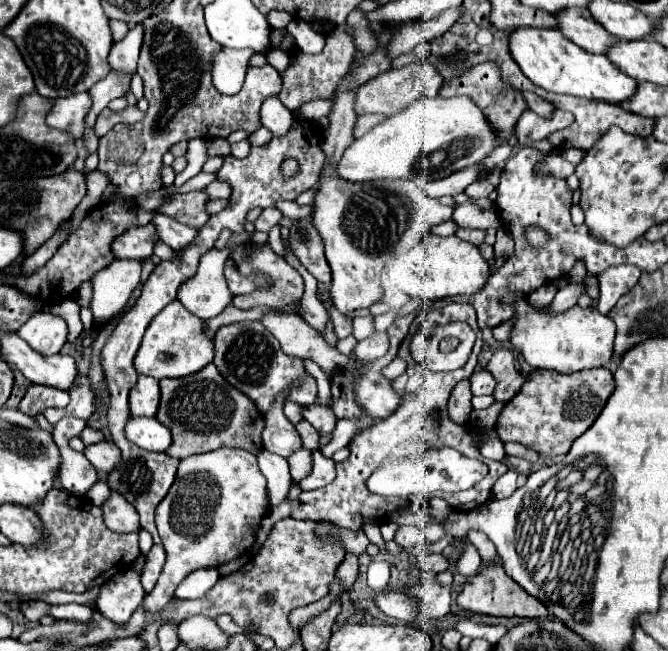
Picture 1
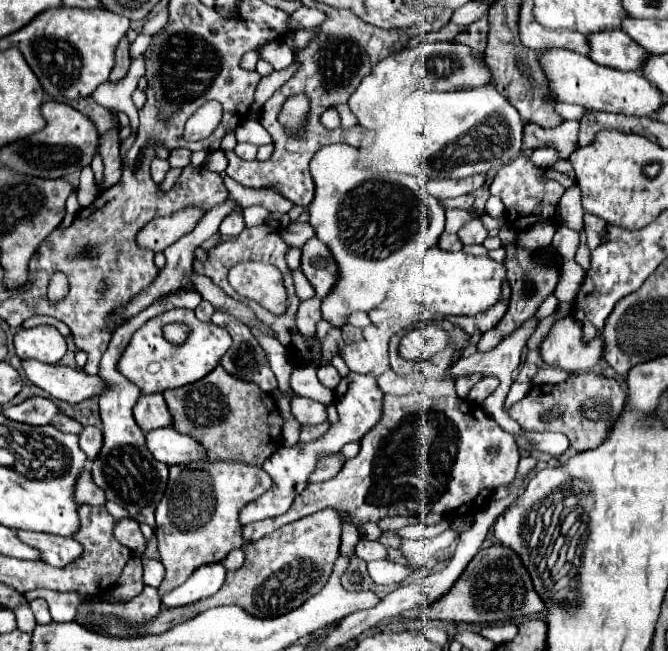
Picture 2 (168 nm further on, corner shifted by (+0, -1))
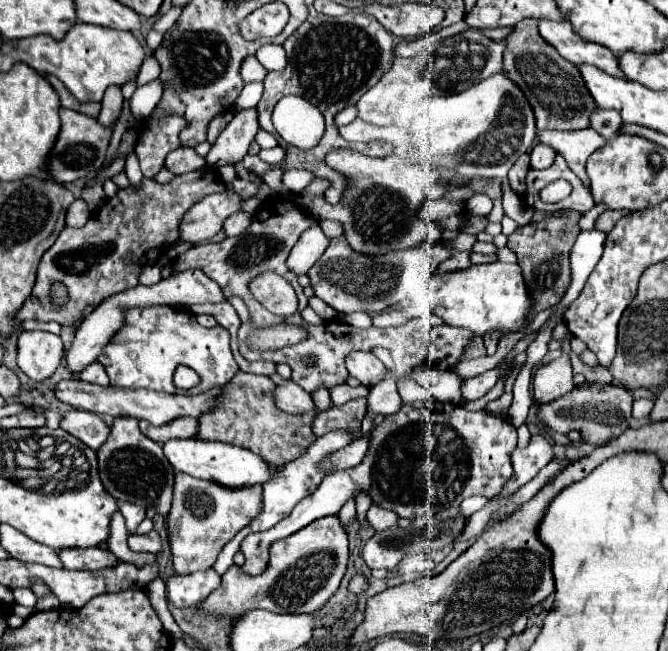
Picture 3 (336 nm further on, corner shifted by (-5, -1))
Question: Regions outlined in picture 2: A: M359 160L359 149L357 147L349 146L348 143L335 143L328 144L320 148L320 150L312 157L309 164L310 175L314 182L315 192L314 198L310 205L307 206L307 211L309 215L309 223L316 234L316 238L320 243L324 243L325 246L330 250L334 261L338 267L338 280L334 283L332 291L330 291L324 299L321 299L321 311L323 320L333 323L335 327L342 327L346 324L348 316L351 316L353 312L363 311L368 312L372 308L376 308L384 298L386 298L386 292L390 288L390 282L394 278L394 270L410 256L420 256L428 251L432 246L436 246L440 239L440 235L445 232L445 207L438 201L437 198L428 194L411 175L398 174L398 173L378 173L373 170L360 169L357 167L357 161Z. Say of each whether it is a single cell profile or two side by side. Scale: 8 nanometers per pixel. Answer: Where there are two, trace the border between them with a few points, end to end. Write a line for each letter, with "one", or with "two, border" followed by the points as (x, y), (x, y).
A: one

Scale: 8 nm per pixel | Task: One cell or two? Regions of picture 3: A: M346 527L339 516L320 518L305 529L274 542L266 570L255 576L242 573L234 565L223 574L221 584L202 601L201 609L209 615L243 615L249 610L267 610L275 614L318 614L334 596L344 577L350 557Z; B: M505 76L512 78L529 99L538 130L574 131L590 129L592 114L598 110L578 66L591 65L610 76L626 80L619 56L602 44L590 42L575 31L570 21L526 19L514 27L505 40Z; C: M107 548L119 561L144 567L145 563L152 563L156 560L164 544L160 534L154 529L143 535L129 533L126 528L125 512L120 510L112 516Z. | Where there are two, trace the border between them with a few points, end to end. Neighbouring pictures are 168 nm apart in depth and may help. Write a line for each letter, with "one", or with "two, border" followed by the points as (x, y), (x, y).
A: one
B: two, border (538, 21), (538, 33), (562, 57), (577, 66)
C: two, border (130, 533), (127, 536), (127, 544), (133, 551), (154, 553), (156, 555)

